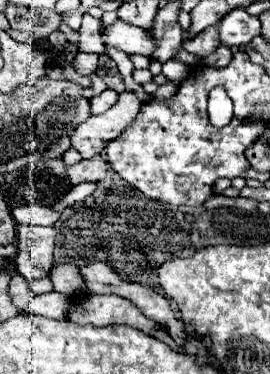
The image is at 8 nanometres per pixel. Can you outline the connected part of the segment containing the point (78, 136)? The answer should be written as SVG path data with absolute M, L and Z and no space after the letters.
M120 93L118 103L106 113L88 117L82 125L76 127L70 141L76 151L80 151L82 159L92 159L100 155L108 141L116 139L138 115L140 101L134 93Z

